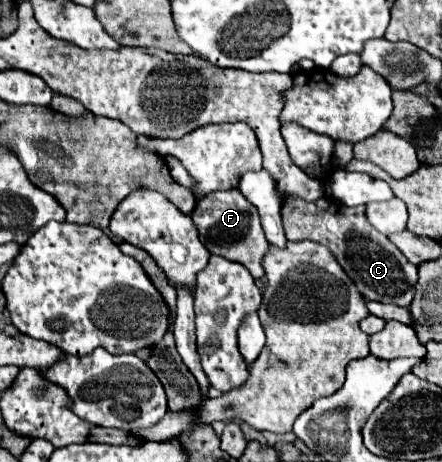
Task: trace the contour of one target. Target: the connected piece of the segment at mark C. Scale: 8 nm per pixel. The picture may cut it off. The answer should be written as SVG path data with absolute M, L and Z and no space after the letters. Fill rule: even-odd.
M323 197L315 203L291 199L283 201L281 215L287 239L295 243L309 239L319 245L325 245L365 299L397 307L409 307L415 293L417 267L409 263L385 235L371 229L363 209L363 205L347 207L331 197Z

